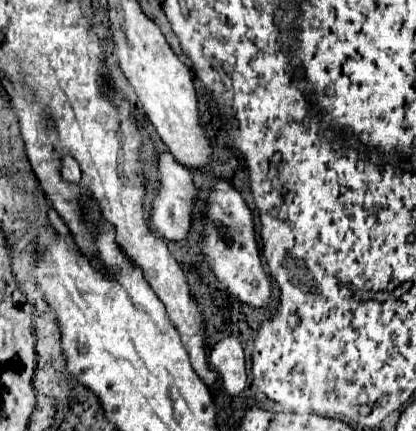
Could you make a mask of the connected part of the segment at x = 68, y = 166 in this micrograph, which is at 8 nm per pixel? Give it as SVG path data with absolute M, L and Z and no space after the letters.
M63 156L63 164L61 164L61 176L67 182L79 182L81 180L81 168L77 164L77 160L73 156Z

